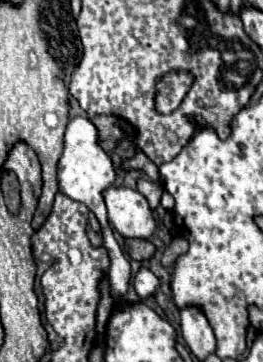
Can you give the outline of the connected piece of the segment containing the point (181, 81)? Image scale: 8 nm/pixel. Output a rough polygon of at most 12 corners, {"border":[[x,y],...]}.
{"border":[[170,70],[158,78],[154,108],[176,110],[194,82],[192,72]]}

